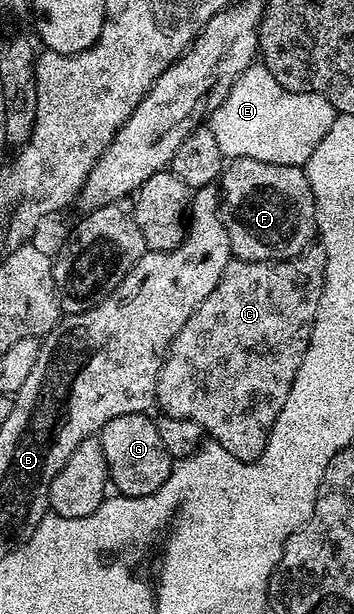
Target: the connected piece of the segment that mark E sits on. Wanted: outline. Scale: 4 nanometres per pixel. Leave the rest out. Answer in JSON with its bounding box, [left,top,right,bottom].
[208,63,335,167]

